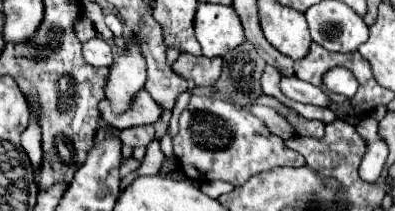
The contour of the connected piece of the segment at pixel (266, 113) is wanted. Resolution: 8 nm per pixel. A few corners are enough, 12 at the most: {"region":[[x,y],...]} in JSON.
{"region":[[263,105],[243,107],[259,117],[275,135],[297,137],[275,109]]}

